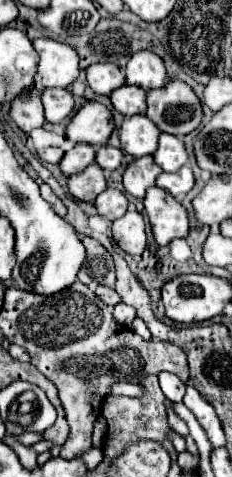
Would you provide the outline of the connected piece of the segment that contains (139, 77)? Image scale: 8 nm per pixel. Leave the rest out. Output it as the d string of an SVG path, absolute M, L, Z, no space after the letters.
M138 51L130 57L126 65L126 85L136 85L142 89L156 89L168 81L164 61L152 51Z

